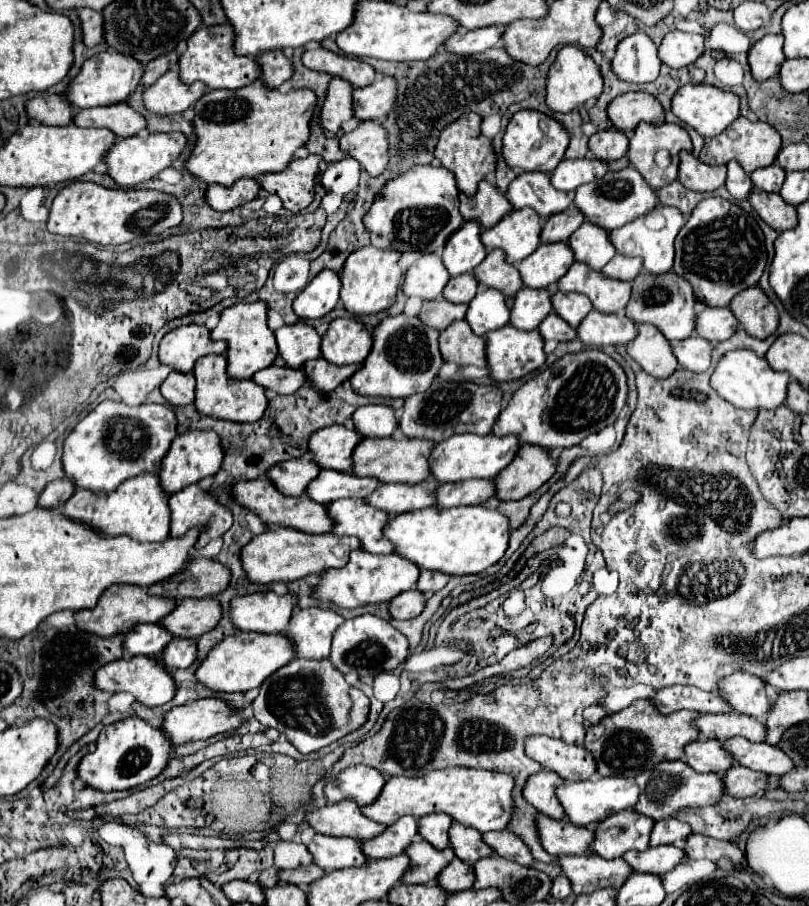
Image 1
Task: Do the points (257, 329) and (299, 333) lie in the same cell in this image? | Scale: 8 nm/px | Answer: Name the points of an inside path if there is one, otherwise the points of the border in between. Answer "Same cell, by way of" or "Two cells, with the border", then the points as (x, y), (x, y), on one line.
Two cells, with the border (273, 365), (273, 362), (275, 361), (275, 358), (278, 354), (278, 348), (274, 331)

